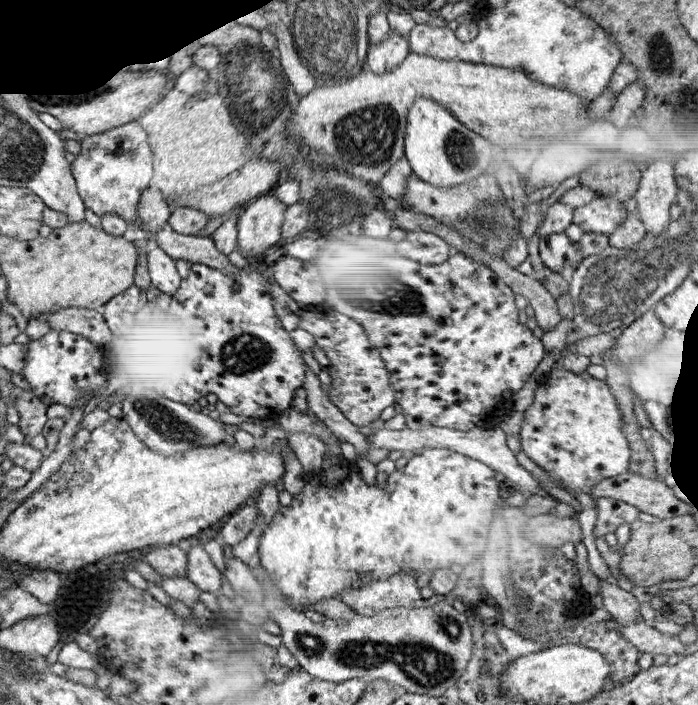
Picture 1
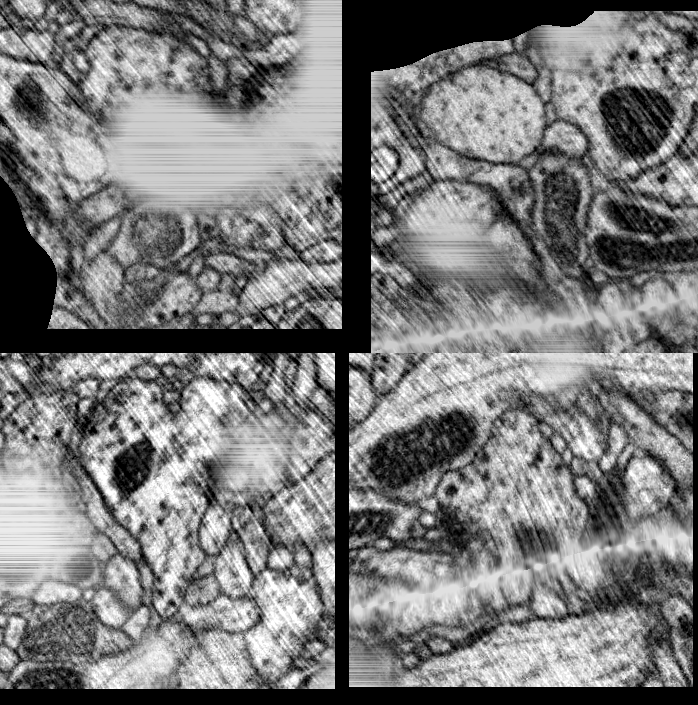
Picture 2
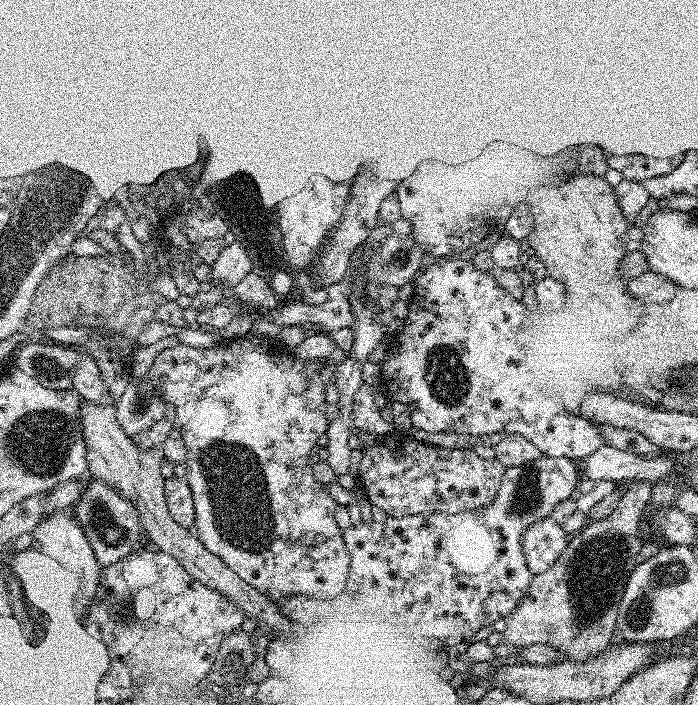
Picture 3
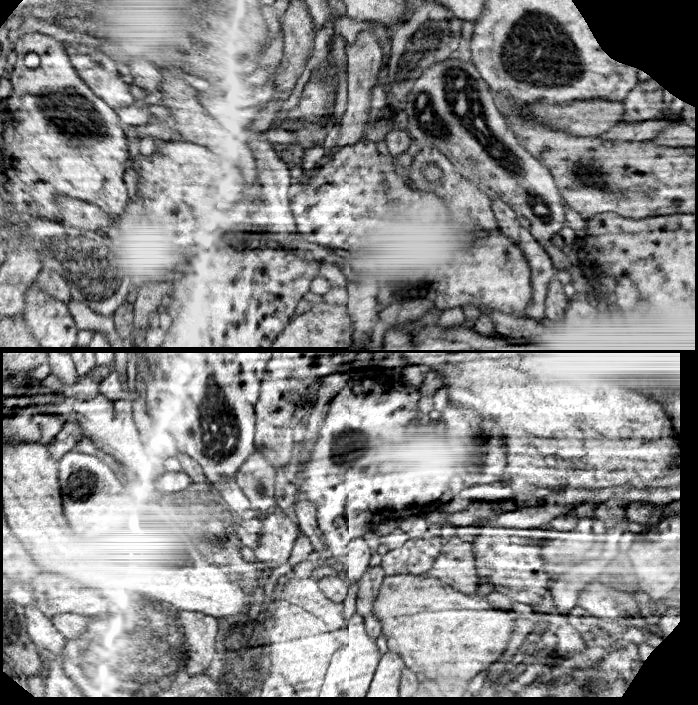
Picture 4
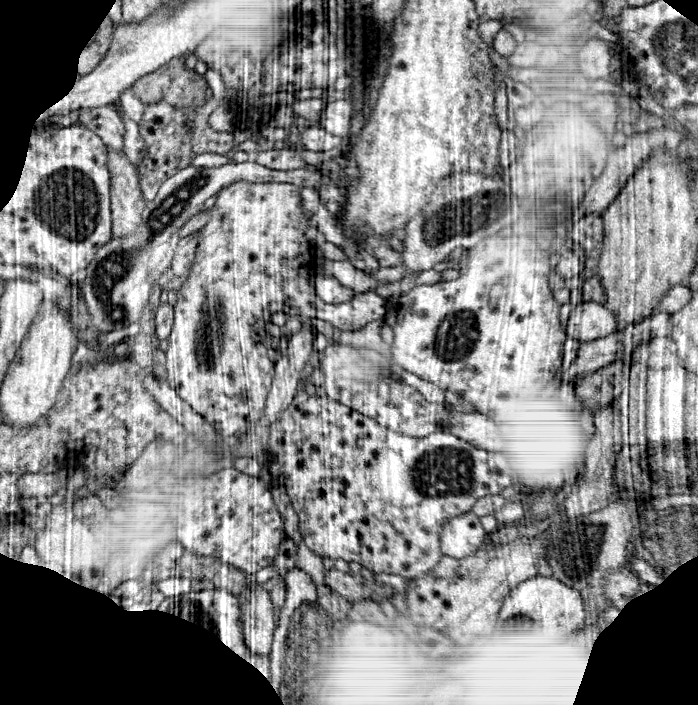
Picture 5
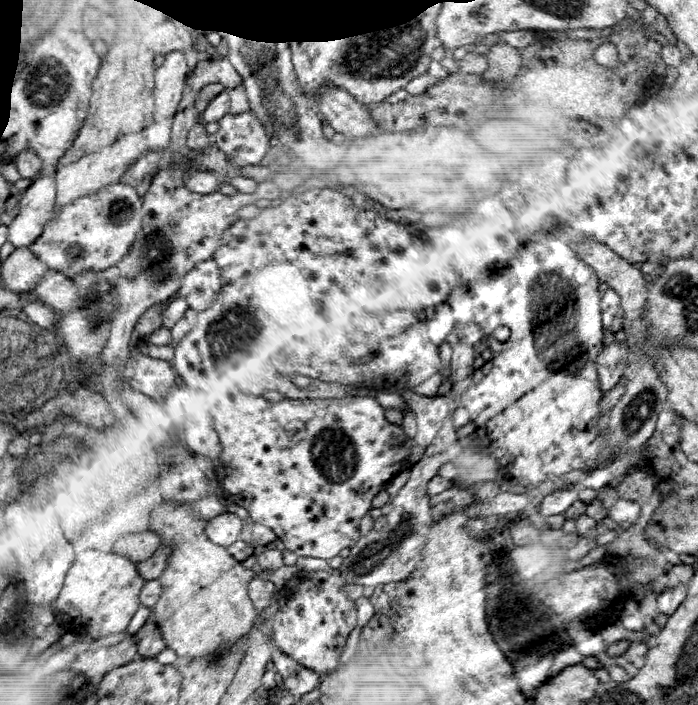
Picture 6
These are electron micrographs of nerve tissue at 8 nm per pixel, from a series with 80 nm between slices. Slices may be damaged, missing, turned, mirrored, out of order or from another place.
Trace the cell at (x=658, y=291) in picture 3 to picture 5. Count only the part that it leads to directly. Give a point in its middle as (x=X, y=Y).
(x=659, y=353)

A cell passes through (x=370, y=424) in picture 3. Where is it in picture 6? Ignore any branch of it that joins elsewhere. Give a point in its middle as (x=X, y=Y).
(x=541, y=396)

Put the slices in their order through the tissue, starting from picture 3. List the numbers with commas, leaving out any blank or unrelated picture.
3, 6, 5, 1, 4, 2

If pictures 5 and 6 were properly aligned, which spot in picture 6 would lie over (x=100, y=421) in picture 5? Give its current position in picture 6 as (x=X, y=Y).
(x=641, y=198)

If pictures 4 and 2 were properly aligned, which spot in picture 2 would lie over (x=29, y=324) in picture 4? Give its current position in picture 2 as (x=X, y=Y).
(x=150, y=319)

